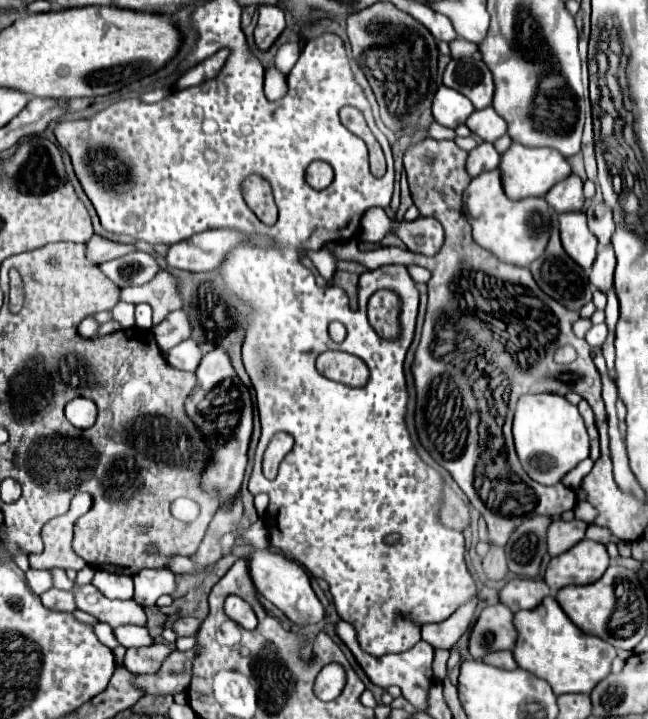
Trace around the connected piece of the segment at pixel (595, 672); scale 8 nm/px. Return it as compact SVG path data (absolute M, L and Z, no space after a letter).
M544 598L534 610L520 610L514 614L514 628L518 632L514 644L516 664L534 676L546 680L554 694L582 692L590 694L592 688L610 674L610 664L616 658L616 648L598 636L584 634L564 614L554 598Z

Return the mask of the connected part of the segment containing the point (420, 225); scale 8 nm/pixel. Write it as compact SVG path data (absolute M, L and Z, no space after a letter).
M420 216L414 222L398 222L394 232L408 250L426 256L434 256L444 244L444 230L434 218Z

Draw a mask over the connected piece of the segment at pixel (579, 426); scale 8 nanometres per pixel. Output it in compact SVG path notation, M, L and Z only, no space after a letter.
M524 394L514 414L514 446L524 472L538 484L558 484L578 462L588 456L588 432L574 404L558 394Z

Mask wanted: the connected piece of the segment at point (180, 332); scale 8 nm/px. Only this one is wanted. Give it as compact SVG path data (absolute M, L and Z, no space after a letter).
M164 318L158 326L152 328L152 332L158 340L160 350L168 352L172 346L192 336L192 326L188 318Z

